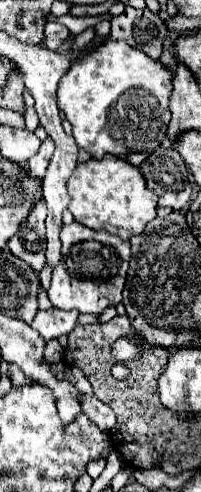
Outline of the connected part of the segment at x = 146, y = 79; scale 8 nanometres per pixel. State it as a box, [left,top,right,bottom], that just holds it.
[57,40,173,160]

